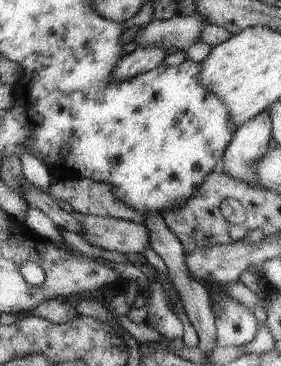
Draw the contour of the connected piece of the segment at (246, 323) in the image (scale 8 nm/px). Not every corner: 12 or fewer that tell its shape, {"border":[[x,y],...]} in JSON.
{"border":[[222,289],[210,293],[216,346],[244,346],[257,334],[249,308]]}

